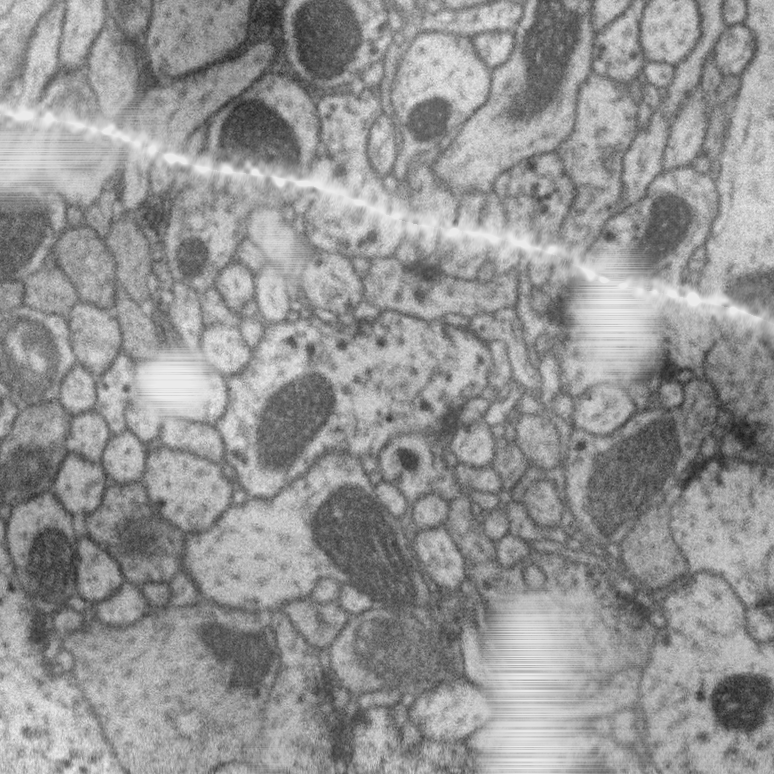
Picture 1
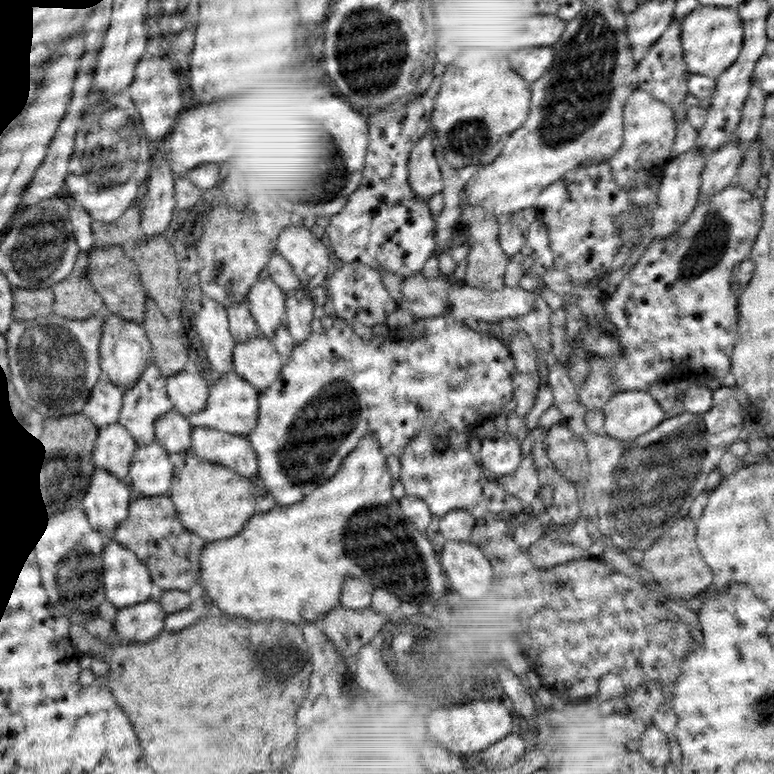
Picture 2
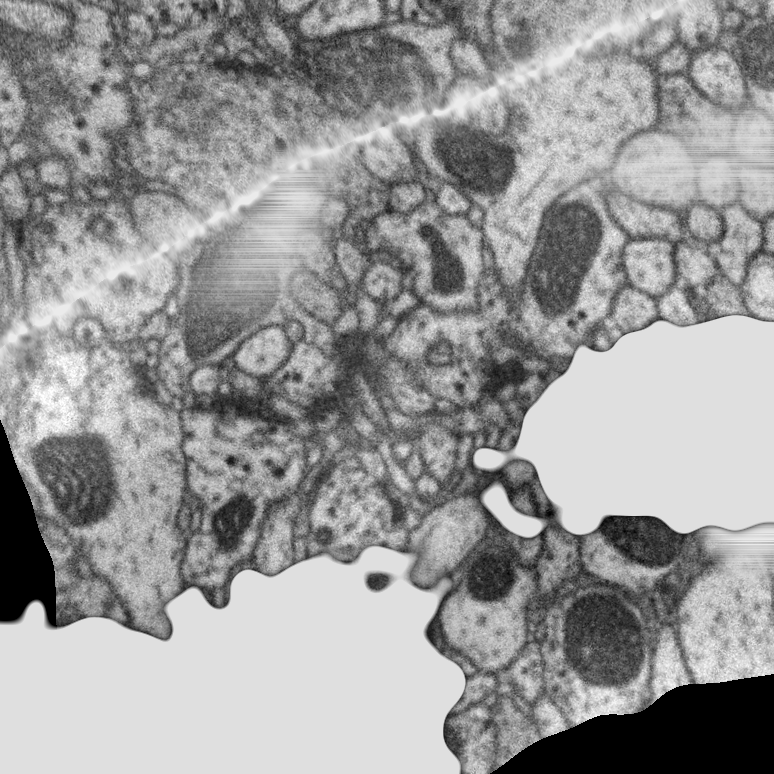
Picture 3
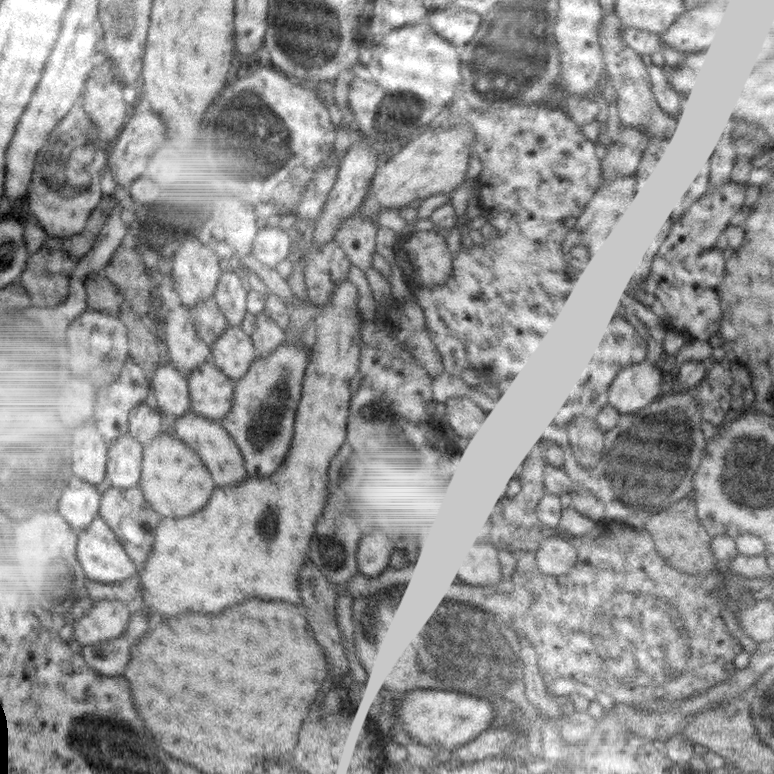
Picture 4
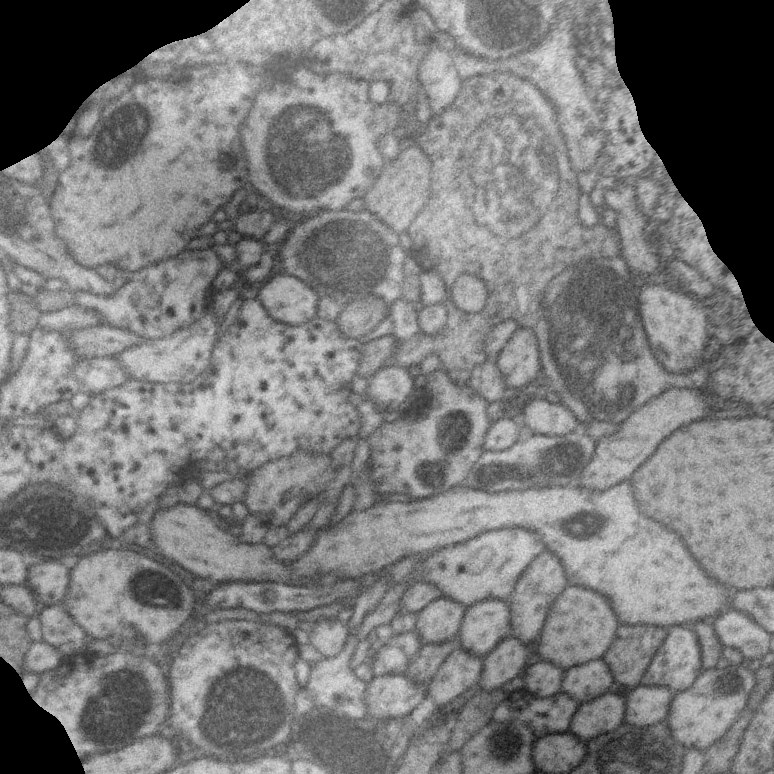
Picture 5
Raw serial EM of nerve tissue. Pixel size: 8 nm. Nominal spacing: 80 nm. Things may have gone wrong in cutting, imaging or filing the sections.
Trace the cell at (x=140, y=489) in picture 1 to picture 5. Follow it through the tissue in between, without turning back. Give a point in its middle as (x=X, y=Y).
(x=628, y=658)

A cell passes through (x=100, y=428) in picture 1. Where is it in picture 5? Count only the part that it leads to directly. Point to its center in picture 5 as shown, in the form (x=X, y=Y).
(x=593, y=718)

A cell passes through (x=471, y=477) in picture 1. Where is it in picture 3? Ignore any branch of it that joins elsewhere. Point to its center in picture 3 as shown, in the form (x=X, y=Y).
(x=351, y=261)

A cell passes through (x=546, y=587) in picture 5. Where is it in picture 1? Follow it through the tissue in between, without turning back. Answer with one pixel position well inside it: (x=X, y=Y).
(x=201, y=439)

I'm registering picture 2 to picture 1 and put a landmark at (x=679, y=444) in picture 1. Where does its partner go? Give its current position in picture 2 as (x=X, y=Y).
(x=708, y=451)

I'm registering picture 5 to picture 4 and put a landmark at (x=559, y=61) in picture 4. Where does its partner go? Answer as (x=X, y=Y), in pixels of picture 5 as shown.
(x=29, y=470)

